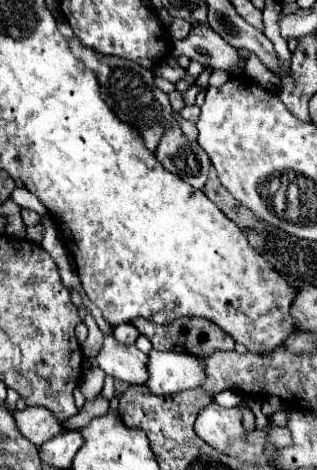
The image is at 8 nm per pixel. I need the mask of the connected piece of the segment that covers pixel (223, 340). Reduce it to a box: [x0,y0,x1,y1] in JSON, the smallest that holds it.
[131,316,235,356]

